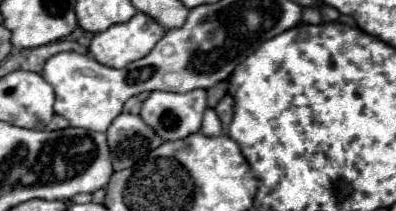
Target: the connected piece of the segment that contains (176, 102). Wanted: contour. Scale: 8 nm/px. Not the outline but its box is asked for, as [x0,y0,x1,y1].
[141,91,207,141]

